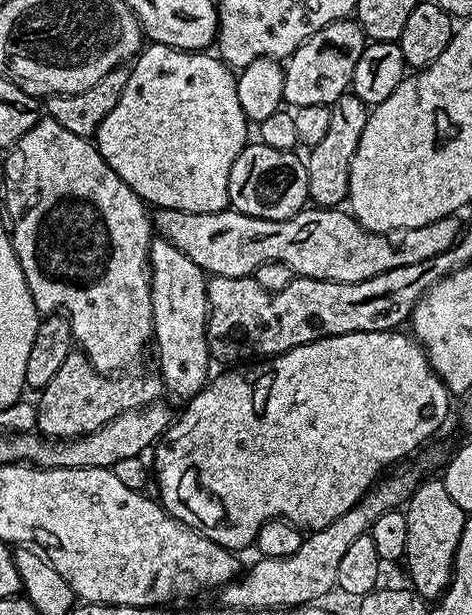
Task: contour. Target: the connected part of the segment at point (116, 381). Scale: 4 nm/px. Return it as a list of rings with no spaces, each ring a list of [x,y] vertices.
[[[83,352],[66,356],[62,368],[54,380],[39,391],[36,430],[49,440],[71,440],[83,434],[102,428],[110,420],[131,410],[141,410],[152,402],[161,401],[165,393],[164,383],[155,373],[145,378],[124,378],[128,376],[105,376],[91,366]]]

